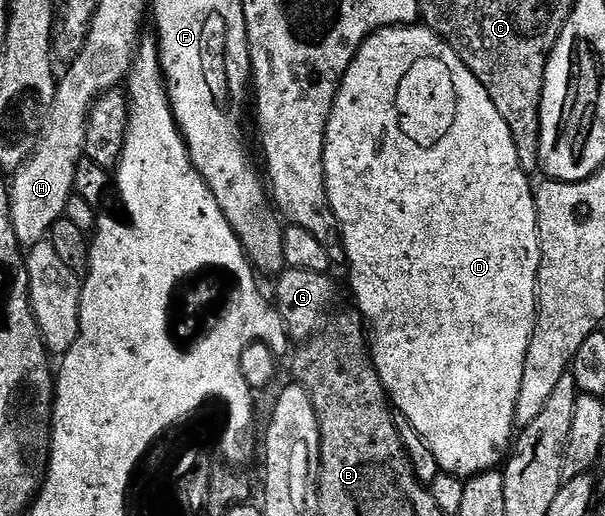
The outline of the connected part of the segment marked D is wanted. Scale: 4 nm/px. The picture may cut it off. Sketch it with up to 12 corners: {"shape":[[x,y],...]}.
{"shape":[[421,22],[326,127],[370,357],[497,469],[538,316],[531,177]]}

